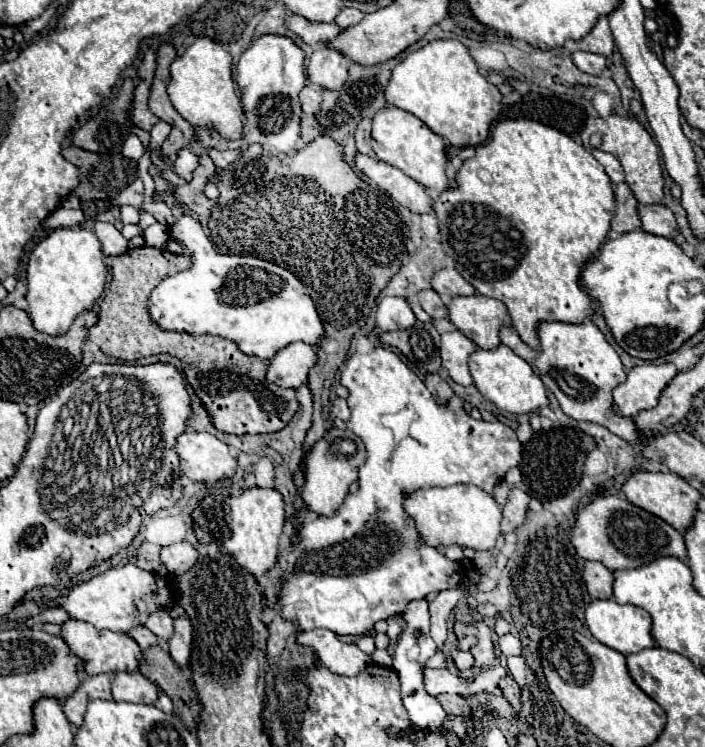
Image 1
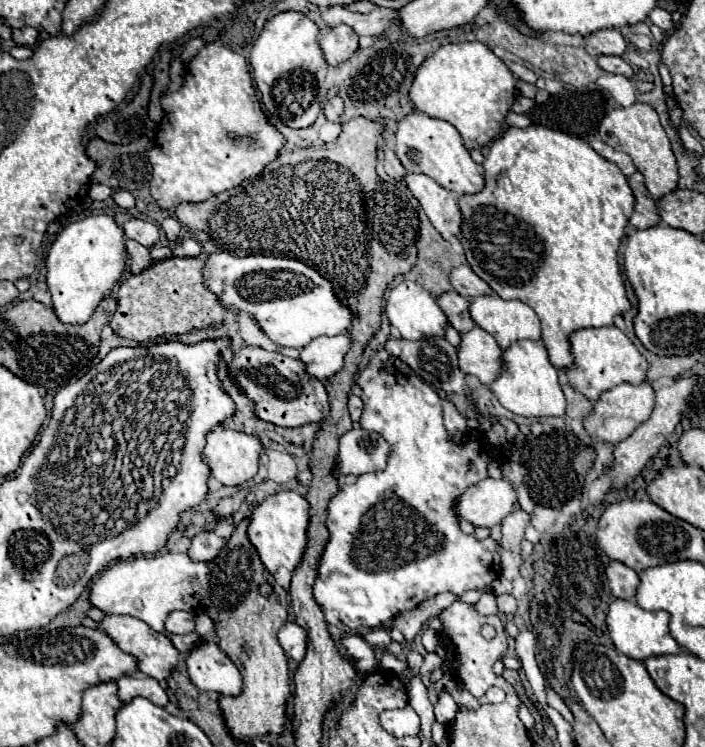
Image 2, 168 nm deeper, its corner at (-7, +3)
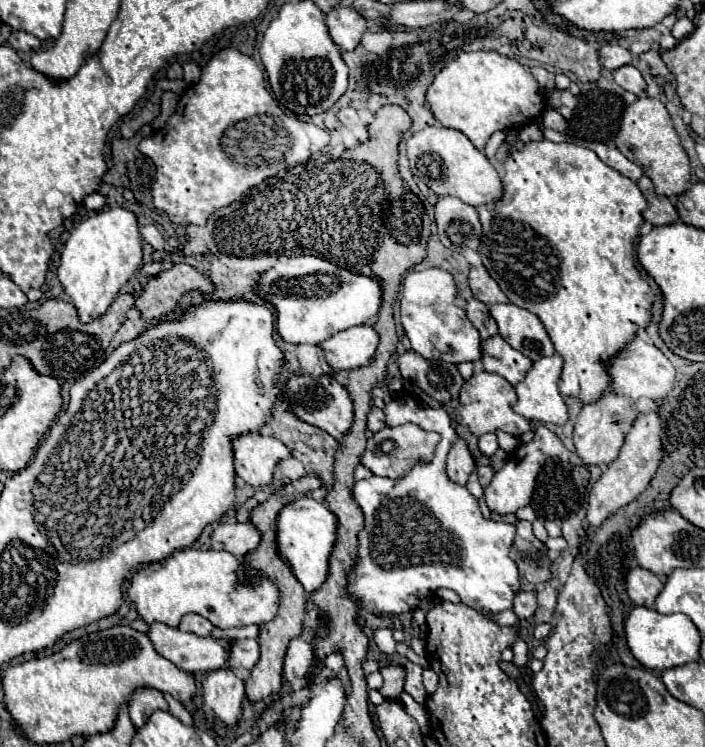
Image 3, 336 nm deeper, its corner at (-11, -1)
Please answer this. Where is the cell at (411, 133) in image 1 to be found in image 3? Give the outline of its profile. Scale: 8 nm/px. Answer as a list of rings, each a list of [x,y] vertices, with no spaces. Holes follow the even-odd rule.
[[[441,124],[423,128],[407,140],[407,156],[415,178],[427,184],[437,196],[453,196],[469,206],[491,204],[503,196],[503,184],[493,164],[459,130]]]

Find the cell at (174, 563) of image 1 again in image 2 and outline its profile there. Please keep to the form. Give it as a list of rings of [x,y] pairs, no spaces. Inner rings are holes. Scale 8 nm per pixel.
[[[199,532],[197,536],[193,536],[187,554],[193,562],[209,562],[219,554],[223,544],[225,542],[215,536],[215,532]]]

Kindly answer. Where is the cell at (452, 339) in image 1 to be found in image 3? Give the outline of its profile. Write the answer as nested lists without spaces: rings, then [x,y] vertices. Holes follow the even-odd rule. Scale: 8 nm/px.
[[[499,334],[483,342],[483,366],[487,372],[499,374],[511,384],[519,384],[531,370],[531,360],[511,348]]]

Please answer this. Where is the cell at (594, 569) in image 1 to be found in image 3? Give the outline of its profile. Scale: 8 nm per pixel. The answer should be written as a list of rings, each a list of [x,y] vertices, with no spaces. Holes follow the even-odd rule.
[[[633,568],[627,576],[627,594],[635,606],[653,608],[657,594],[663,590],[659,576],[645,568]]]

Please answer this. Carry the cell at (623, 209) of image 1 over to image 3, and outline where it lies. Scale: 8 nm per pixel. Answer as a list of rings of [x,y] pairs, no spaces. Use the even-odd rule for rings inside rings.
[[[643,176],[639,182],[639,188],[643,192],[643,196],[649,202],[649,208],[643,212],[643,218],[647,222],[651,222],[653,226],[663,226],[663,224],[673,224],[679,220],[679,214],[675,210],[675,206],[671,204],[671,200],[667,196],[659,196],[653,190],[653,184],[647,176]]]

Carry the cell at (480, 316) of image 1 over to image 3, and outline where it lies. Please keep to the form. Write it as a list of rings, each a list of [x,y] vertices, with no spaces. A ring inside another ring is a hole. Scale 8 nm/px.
[[[493,304],[489,306],[489,312],[495,318],[503,340],[507,340],[507,344],[523,352],[527,358],[539,360],[555,354],[553,342],[535,314],[515,304]]]

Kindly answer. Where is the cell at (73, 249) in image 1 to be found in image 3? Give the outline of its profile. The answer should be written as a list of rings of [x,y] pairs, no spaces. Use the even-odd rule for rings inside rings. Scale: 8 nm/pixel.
[[[125,208],[101,210],[81,222],[65,242],[57,276],[75,304],[79,318],[91,322],[107,312],[119,290],[127,284],[143,260],[143,238],[137,216]]]

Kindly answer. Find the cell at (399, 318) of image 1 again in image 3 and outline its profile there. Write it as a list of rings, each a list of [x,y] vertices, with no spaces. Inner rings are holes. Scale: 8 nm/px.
[[[431,266],[425,270],[413,270],[403,280],[401,290],[401,322],[407,338],[417,354],[429,362],[477,362],[483,356],[481,334],[467,318],[467,312],[455,304],[457,284],[449,270]]]

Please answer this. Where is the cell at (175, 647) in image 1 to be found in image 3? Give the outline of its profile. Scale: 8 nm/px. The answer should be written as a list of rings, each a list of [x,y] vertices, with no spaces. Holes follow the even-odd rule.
[[[221,668],[211,672],[203,682],[203,702],[213,714],[229,728],[235,728],[241,720],[241,702],[245,696],[243,680],[233,670]]]

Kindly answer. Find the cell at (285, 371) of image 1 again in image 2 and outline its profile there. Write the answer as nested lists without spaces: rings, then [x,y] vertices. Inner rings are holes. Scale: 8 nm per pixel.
[[[347,334],[319,336],[299,352],[299,360],[305,364],[305,372],[309,376],[327,380],[343,366],[343,356],[347,354],[349,346],[351,340]]]

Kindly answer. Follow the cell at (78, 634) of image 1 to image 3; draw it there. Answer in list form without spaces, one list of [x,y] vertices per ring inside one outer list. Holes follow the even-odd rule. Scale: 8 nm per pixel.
[[[159,622],[151,624],[149,636],[151,636],[151,642],[155,644],[155,648],[159,648],[161,656],[171,660],[173,664],[179,664],[179,668],[183,668],[185,672],[191,672],[191,674],[211,672],[211,670],[223,668],[227,664],[229,652],[231,652],[231,640],[213,638],[213,636],[197,636],[193,632],[183,632],[179,628],[159,624]]]

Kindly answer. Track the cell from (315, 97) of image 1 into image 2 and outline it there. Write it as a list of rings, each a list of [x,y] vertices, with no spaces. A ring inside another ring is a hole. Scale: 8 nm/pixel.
[[[333,96],[323,104],[323,114],[327,116],[327,120],[337,120],[341,112],[343,112],[343,102],[339,96]]]

